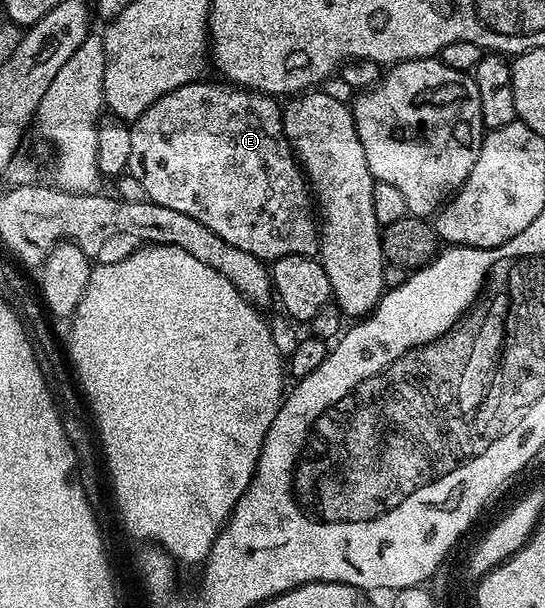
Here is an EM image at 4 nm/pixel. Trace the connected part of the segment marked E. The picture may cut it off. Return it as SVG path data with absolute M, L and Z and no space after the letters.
M206 81L177 86L133 119L129 177L142 182L146 193L143 195L149 201L190 216L220 236L220 240L252 256L273 260L293 254L313 255L320 246L320 226L307 179L282 131L283 107L277 106L271 95L221 81Z

